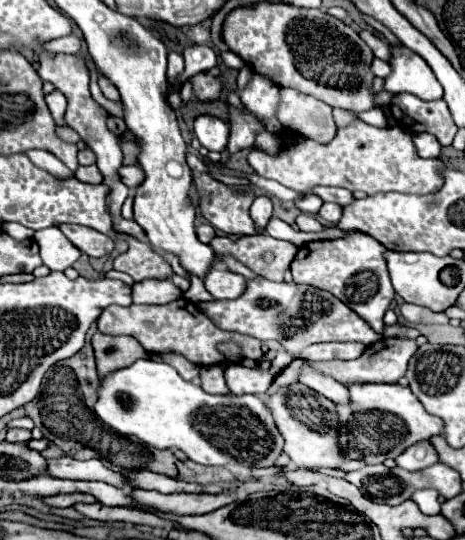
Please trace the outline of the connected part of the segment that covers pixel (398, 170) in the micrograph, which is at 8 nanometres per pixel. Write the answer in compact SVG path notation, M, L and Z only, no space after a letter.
M353 121L347 127L341 127L335 139L327 145L319 145L315 141L307 141L305 137L297 137L283 145L281 153L271 157L259 149L251 149L249 163L257 171L257 175L265 179L273 179L289 189L307 193L317 185L343 187L349 191L363 191L367 195L375 193L435 193L443 185L441 169L443 163L439 159L423 159L417 155L411 135L397 125L391 129L371 127L363 121Z

